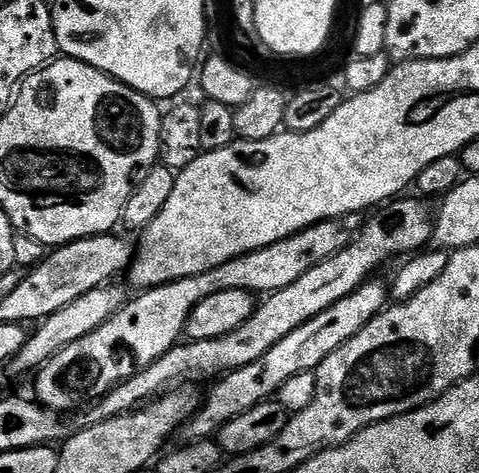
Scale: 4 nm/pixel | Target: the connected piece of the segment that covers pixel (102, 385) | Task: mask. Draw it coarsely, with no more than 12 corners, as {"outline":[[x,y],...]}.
{"outline":[[360,212],[139,291],[38,369],[37,403],[89,409],[178,347],[224,290],[284,290],[358,237]]}

